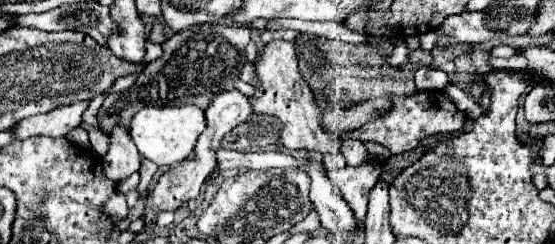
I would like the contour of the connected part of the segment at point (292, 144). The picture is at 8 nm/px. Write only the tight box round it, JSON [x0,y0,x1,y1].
[249,40,339,154]

